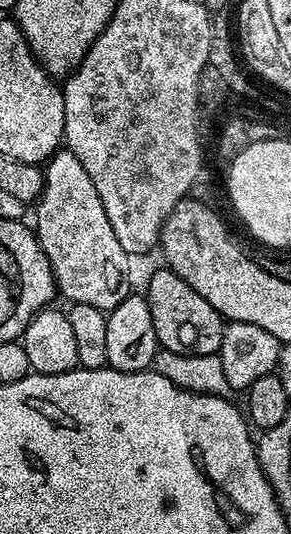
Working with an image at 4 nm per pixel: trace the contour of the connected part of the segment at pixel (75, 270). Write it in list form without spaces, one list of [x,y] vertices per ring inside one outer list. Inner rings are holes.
[[[67,147],[49,158],[43,172],[45,186],[35,202],[35,232],[39,247],[43,247],[43,255],[47,255],[51,263],[57,293],[75,305],[106,311],[119,307],[131,292],[129,277],[125,274],[131,257],[123,251],[119,239],[115,239],[115,231],[107,219],[107,211],[103,211],[103,199],[99,199],[91,175],[87,175],[83,163],[79,163]]]

